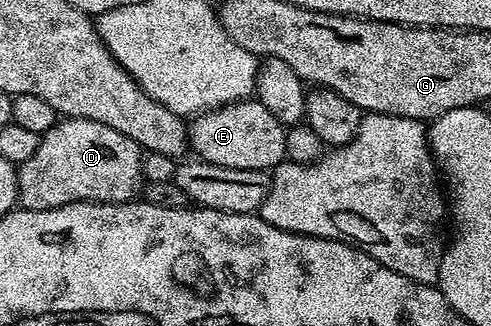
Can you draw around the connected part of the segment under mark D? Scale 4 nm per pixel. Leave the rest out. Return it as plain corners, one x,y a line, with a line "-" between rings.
62,119
53,125
50,132
41,136
35,154
31,154
31,158
17,168
17,199
20,207
51,210
80,200
95,200
98,204
128,204
136,197
133,195
136,192
138,195
143,188
141,156
143,149
119,130
111,130
111,126
103,126
94,120

